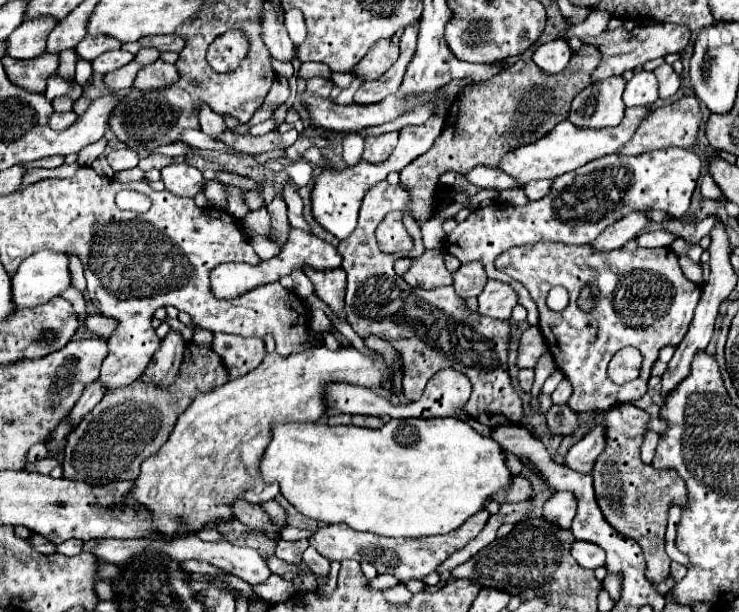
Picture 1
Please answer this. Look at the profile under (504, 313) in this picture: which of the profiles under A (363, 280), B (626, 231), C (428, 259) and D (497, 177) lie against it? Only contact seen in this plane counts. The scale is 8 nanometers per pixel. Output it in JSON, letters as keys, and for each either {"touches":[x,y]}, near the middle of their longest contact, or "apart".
{"A":{"touches":[491,317]},"B":"apart","C":"apart","D":"apart"}

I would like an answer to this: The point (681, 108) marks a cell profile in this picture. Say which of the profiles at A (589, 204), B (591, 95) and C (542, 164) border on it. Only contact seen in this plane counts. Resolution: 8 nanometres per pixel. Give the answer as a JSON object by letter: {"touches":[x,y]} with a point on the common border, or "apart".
{"A":{"touches":[654,150]},"B":"apart","C":{"touches":[629,139]}}

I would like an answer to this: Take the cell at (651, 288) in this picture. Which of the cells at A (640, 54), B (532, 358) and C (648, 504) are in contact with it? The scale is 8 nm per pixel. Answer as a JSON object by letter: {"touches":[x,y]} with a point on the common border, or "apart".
{"A":"apart","B":{"touches":[544,338]},"C":{"touches":[615,405]}}

